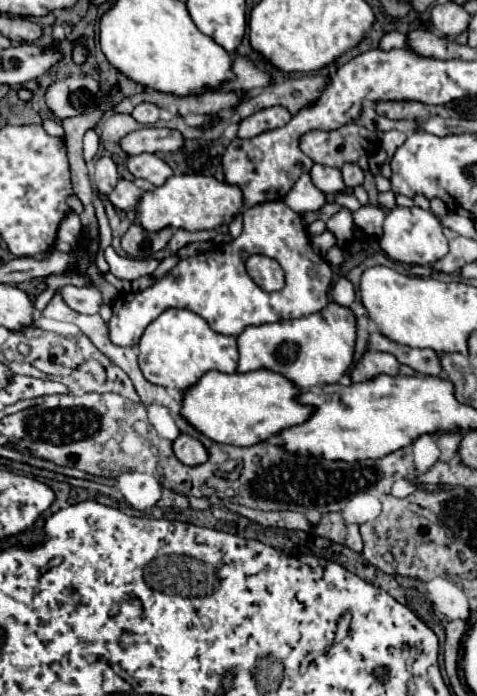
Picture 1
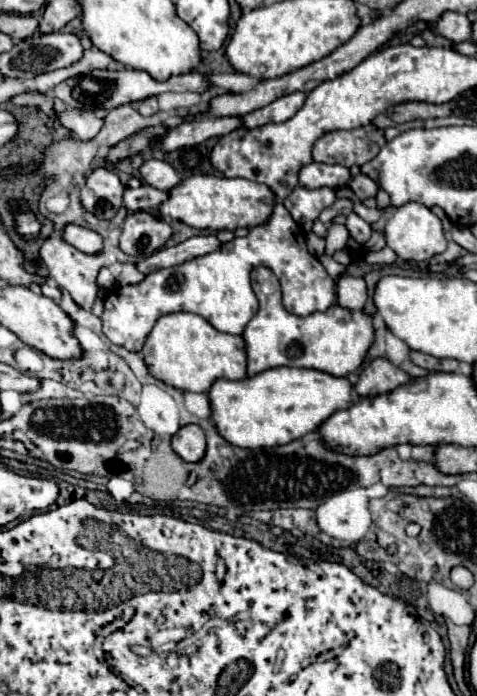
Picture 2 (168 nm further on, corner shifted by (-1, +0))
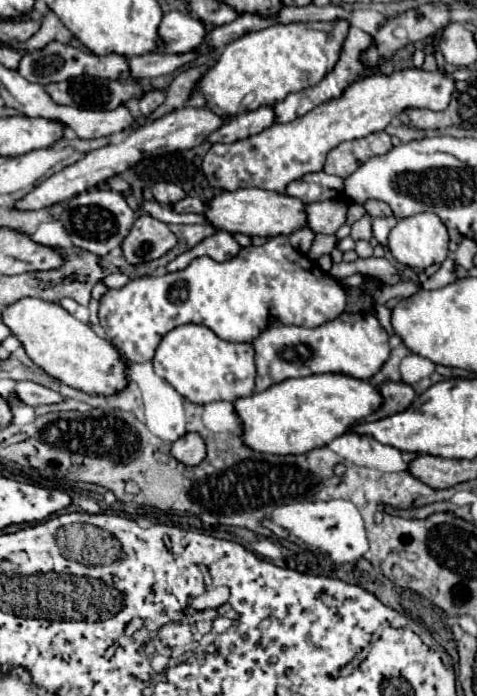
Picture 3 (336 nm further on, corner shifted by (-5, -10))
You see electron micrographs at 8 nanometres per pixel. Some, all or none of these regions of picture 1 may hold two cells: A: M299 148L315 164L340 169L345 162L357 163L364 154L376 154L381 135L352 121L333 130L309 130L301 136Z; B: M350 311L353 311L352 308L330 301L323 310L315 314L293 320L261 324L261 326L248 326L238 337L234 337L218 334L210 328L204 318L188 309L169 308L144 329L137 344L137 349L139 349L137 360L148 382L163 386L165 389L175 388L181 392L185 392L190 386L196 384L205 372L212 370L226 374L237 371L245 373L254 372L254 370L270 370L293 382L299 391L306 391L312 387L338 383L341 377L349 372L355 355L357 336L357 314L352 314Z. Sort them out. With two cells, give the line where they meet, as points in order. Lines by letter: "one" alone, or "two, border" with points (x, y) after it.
A: one
B: two, border (236, 337), (238, 354), (237, 370)

